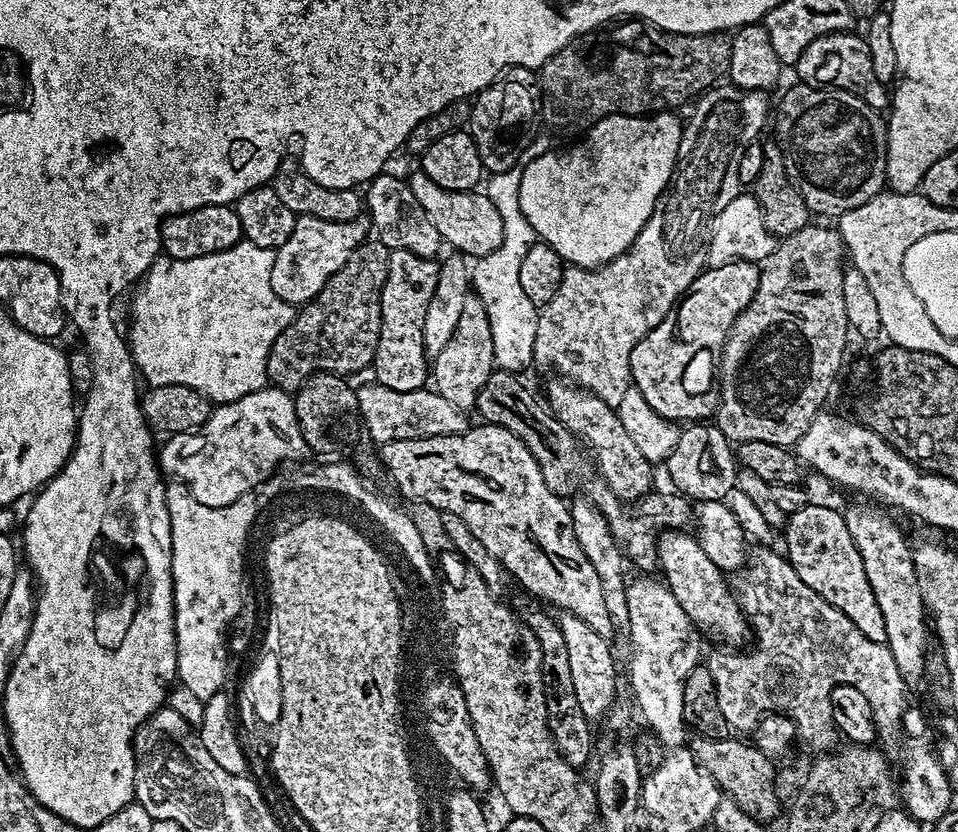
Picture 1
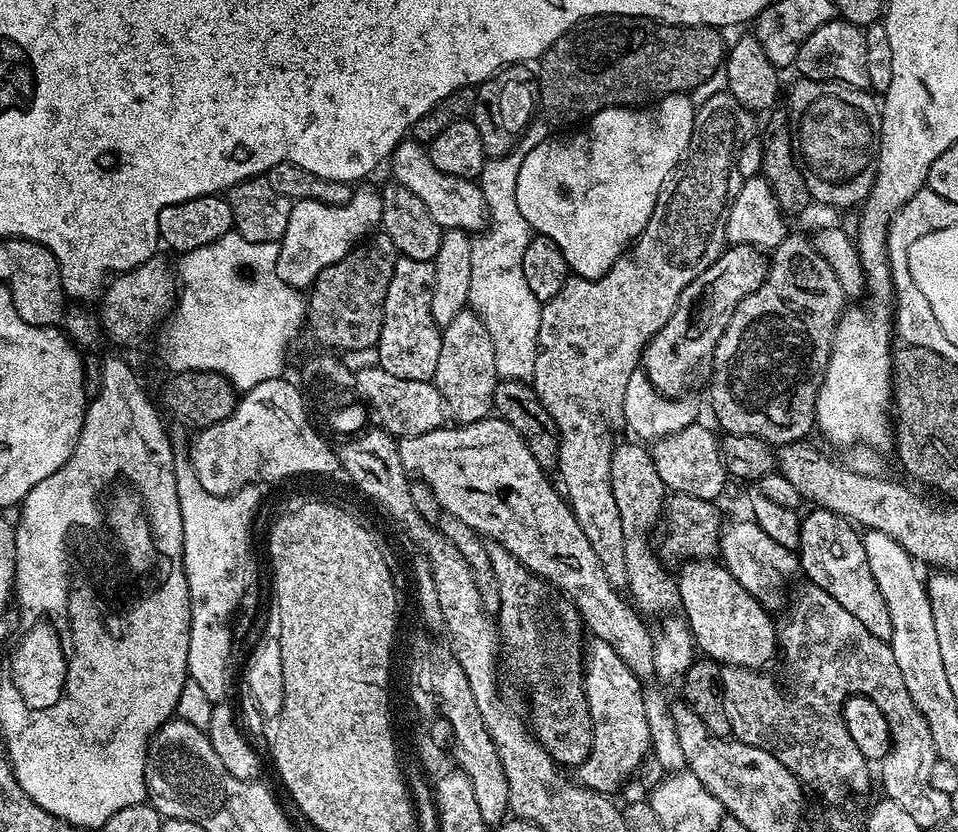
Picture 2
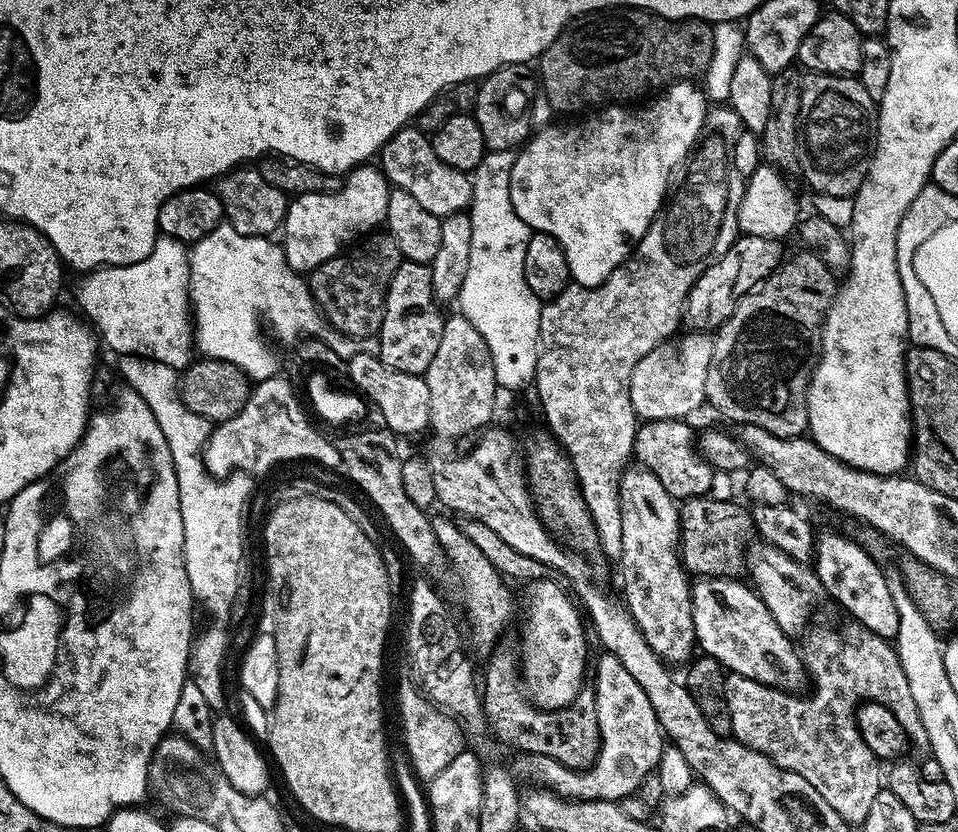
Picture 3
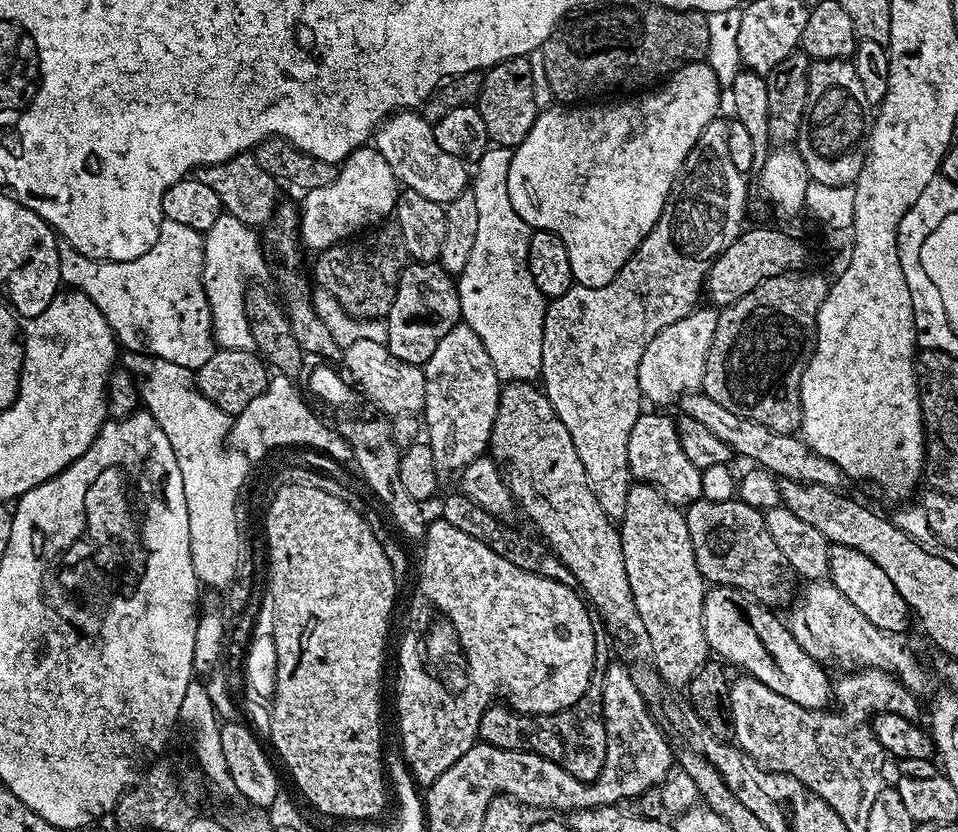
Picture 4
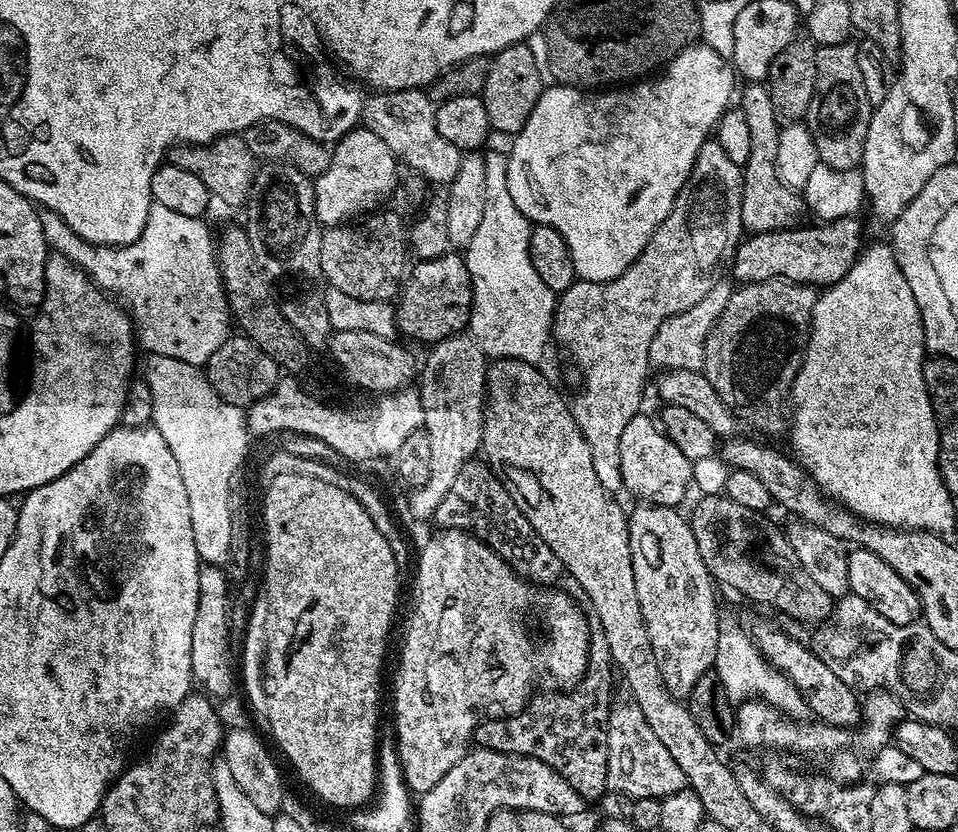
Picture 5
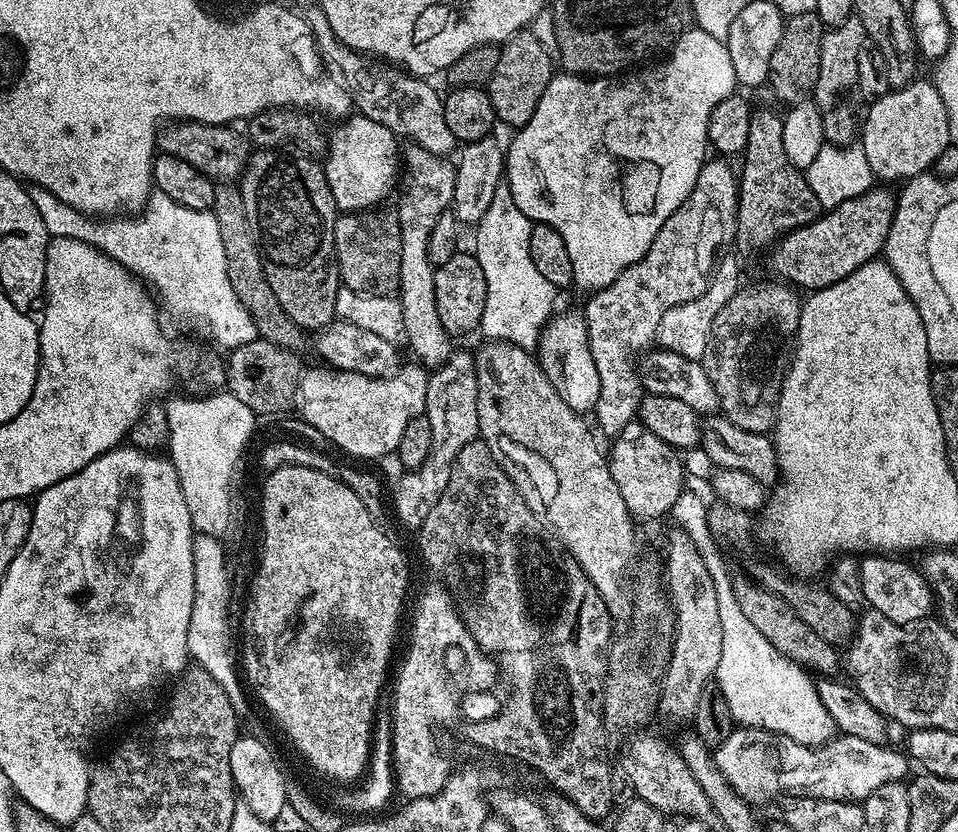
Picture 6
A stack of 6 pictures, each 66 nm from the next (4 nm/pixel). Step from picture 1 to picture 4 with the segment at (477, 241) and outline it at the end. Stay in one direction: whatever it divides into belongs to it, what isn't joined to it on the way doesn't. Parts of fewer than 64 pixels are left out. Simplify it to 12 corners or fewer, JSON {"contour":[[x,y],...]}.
{"contour":[[416,110],[374,133],[397,181],[447,206],[470,168]]}

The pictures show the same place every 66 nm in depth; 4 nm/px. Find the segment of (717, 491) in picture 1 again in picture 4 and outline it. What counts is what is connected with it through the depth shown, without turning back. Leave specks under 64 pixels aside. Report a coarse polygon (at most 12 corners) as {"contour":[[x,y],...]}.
{"contour":[[641,411],[626,446],[637,481],[672,504],[703,497],[676,420]]}

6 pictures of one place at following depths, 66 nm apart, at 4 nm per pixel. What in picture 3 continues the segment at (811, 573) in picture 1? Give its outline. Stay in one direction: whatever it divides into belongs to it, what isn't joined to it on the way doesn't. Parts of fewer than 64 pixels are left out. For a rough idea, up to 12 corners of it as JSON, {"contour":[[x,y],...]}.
{"contour":[[815,537],[825,593],[855,623],[895,638],[898,606],[876,560],[850,537]]}

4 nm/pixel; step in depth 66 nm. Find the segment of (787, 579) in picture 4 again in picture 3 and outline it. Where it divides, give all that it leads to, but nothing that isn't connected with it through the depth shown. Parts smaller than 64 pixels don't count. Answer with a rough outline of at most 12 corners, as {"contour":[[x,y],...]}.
{"contour":[[694,496],[679,505],[693,577],[735,577],[753,535],[749,509]]}

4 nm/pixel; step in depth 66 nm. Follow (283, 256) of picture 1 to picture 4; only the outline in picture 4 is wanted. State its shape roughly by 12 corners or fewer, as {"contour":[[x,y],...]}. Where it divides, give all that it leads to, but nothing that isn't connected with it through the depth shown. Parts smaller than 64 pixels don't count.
{"contour":[[375,146],[303,193],[299,243],[319,254],[387,221],[400,193]]}

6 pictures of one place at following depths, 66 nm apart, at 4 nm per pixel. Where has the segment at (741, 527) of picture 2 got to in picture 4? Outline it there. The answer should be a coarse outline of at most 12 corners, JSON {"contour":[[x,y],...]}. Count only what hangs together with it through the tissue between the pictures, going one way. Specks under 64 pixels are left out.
{"contour":[[829,579],[809,580],[788,625],[806,654],[881,668],[913,692],[926,674]]}

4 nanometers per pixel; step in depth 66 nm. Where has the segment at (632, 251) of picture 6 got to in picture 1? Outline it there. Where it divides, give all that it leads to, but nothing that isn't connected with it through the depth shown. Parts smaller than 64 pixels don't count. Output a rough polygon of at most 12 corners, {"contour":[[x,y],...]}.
{"contour":[[675,111],[607,116],[523,165],[565,265],[631,246],[672,180]]}

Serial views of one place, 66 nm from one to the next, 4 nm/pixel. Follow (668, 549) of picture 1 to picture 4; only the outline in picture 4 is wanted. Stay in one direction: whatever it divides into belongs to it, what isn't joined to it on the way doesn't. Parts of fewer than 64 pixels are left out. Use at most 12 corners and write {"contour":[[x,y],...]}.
{"contour":[[737,588],[705,591],[721,661],[798,706],[834,684],[777,613]]}

